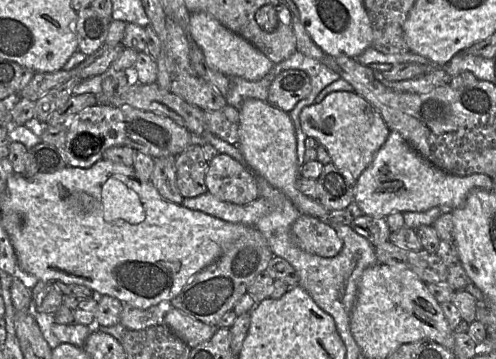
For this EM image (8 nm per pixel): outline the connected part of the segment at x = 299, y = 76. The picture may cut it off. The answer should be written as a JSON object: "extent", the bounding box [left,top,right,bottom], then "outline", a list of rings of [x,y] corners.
{"extent":[267,69,311,113],"outline":[[[287,69],[270,84],[267,102],[289,113],[310,92],[311,82],[307,73],[298,69]]]}

